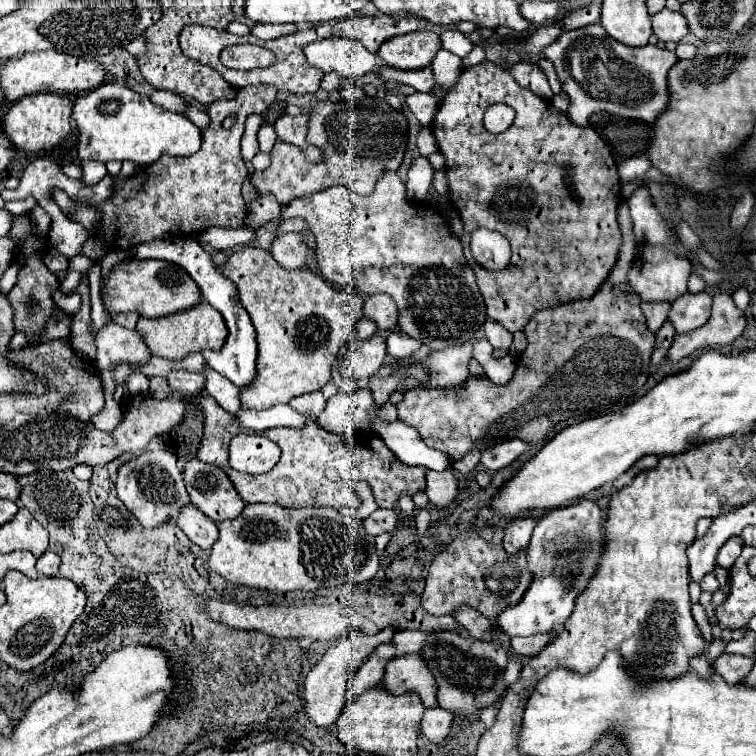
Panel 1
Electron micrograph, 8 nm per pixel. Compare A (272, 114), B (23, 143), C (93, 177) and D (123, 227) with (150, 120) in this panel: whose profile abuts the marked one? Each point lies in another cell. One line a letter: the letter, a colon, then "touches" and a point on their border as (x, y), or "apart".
A: apart
B: touches (71, 113)
C: touches (91, 160)
D: touches (176, 156)

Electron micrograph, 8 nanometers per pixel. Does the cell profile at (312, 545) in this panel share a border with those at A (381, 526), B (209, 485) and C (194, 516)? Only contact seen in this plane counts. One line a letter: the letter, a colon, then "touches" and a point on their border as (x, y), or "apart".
A: touches (366, 530)
B: touches (233, 518)
C: touches (217, 537)

